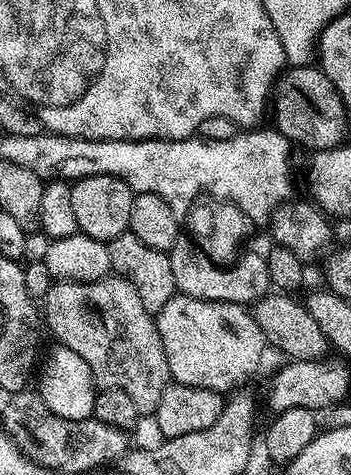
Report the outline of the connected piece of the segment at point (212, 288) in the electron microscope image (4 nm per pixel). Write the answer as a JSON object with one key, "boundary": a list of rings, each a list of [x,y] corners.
{"boundary":[[[179,235],[176,243],[172,243],[169,255],[172,263],[172,279],[176,279],[176,290],[183,297],[250,307],[271,292],[268,263],[261,252],[259,254],[243,252],[237,260],[223,267],[221,264],[215,264],[189,236]]]}

